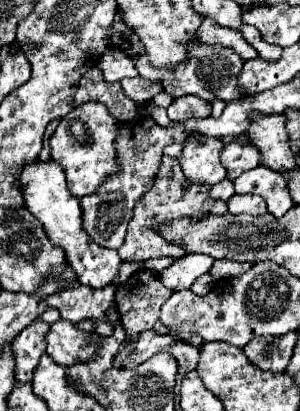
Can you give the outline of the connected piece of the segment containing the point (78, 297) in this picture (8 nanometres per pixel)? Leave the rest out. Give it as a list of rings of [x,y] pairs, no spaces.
[[[73,282],[67,290],[61,290],[61,294],[53,294],[49,300],[49,306],[57,308],[61,312],[63,320],[79,322],[79,320],[93,320],[97,324],[95,332],[101,336],[111,336],[113,328],[105,318],[105,310],[115,300],[117,286],[111,284],[103,290],[95,290],[83,284]]]

